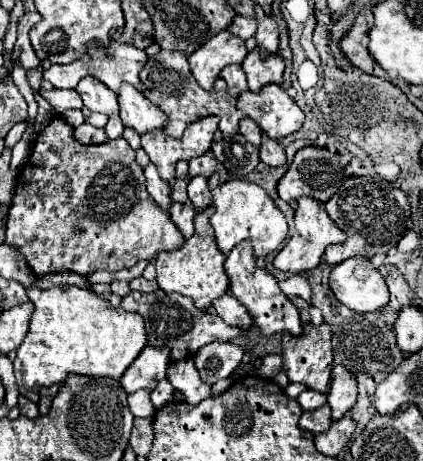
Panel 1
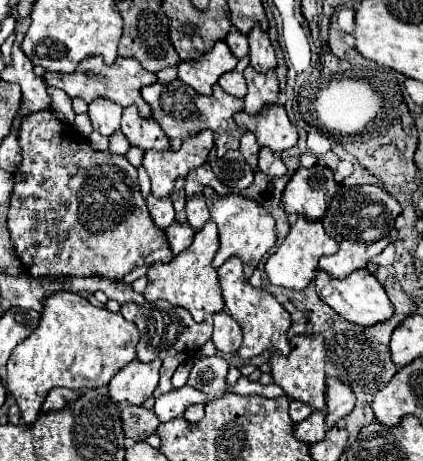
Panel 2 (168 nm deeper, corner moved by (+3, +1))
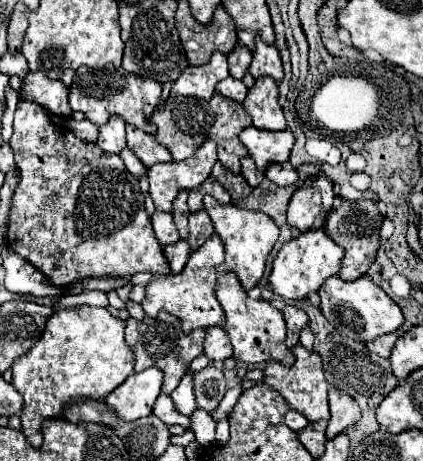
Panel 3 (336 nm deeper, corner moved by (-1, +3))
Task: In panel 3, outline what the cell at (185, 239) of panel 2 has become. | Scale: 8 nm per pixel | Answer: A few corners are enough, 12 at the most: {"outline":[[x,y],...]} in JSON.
{"outline":[[187,241],[163,247],[171,273],[181,273],[189,257]]}

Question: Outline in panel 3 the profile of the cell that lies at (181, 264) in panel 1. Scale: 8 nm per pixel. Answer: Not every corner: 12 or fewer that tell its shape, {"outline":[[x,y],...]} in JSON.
{"outline":[[213,233],[177,275],[153,275],[141,303],[183,333],[225,321],[215,299],[223,261]]}

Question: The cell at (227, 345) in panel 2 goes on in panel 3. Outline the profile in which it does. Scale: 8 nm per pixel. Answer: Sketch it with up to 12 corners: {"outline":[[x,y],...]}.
{"outline":[[209,327],[203,353],[209,361],[233,355],[223,327]]}

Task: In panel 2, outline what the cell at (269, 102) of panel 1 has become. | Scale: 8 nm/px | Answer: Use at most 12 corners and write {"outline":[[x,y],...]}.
{"outline":[[279,103],[261,115],[237,111],[261,147],[285,151],[299,139]]}

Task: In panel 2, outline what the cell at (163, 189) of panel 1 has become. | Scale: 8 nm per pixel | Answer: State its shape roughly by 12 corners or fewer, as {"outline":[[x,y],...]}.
{"outline":[[149,193],[147,207],[159,229],[175,219],[171,199],[157,199]]}

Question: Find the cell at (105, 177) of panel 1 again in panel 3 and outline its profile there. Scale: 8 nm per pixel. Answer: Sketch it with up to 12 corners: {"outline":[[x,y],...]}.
{"outline":[[17,103],[7,245],[53,285],[169,275],[119,155]]}

